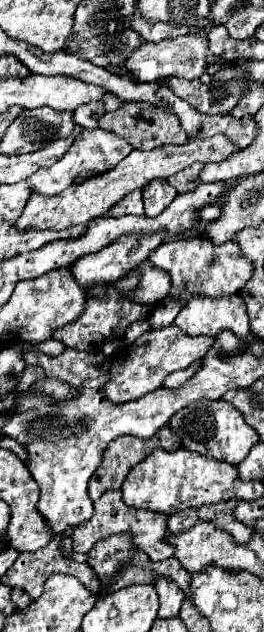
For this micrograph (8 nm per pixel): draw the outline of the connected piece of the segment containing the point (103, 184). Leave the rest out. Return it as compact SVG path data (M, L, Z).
M212 136L206 140L188 140L182 146L164 146L164 148L154 148L154 150L132 150L120 164L118 168L104 172L100 176L88 178L82 184L72 184L64 192L52 198L44 198L40 194L32 194L30 200L26 202L26 208L22 210L22 216L18 218L18 230L66 230L74 228L78 224L88 224L92 218L104 216L114 204L118 204L126 194L130 194L136 188L144 188L156 178L168 178L194 162L220 162L226 160L232 152L236 152L226 136Z

